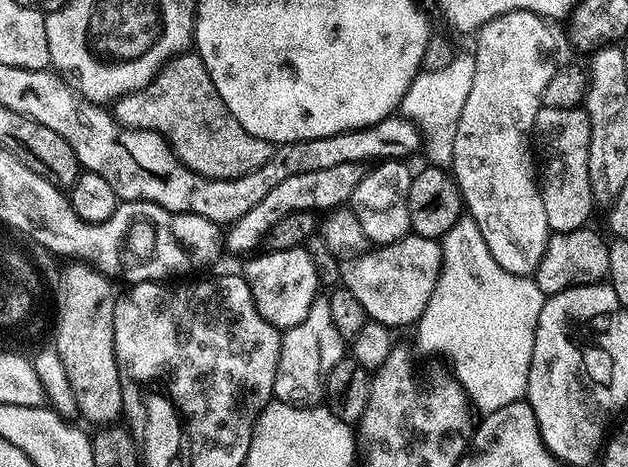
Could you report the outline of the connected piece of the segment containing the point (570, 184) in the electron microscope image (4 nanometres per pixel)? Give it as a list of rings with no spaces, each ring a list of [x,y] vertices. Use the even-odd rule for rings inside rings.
[[[540,107],[535,126],[533,140],[537,145],[537,179],[539,193],[545,202],[545,218],[549,221],[552,232],[568,232],[584,227],[591,216],[591,207],[597,204],[591,192],[589,182],[589,118],[582,107],[569,110]]]

